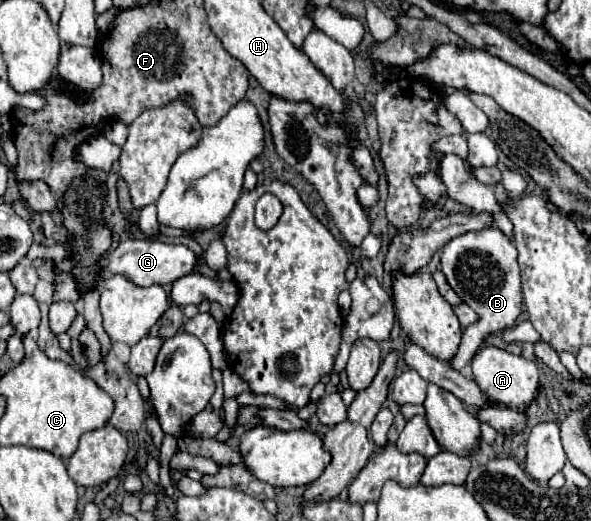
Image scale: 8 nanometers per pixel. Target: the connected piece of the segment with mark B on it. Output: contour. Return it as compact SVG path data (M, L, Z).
M495 227L481 231L469 231L453 237L441 251L441 271L445 273L453 291L479 315L479 321L469 325L463 333L457 353L449 359L453 369L463 369L475 351L481 347L483 339L491 333L501 333L511 327L521 313L521 275L517 265L515 243Z

